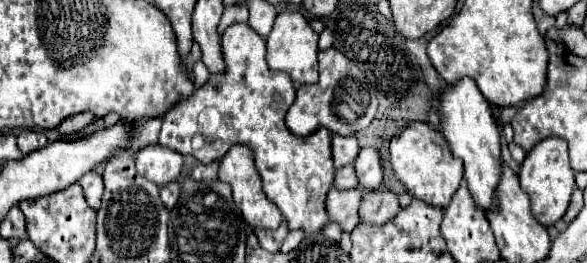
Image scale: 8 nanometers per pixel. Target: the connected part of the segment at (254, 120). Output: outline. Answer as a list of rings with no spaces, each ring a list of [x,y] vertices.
[[[246,23],[230,25],[222,35],[222,59],[224,59],[224,73],[214,73],[210,79],[186,99],[182,99],[176,107],[172,107],[164,115],[164,125],[160,131],[158,141],[182,155],[192,155],[198,161],[214,161],[220,159],[232,145],[246,145],[254,155],[256,171],[262,177],[266,197],[282,211],[288,229],[304,229],[306,233],[320,231],[322,225],[328,223],[324,201],[326,193],[334,181],[334,165],[330,153],[330,131],[318,129],[308,137],[296,137],[288,131],[284,117],[288,107],[294,101],[296,89],[288,75],[276,73],[266,63],[266,41],[250,29]]]

